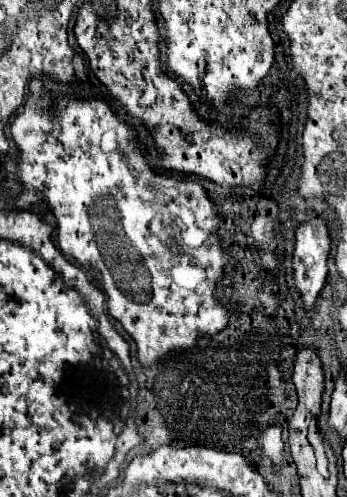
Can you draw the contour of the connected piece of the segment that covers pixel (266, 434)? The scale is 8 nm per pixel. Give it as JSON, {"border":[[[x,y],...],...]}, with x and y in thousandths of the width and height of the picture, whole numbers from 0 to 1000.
{"border":[[[775,857],[769,865],[758,865],[758,873],[746,877],[746,893],[764,918],[775,918],[787,926],[787,938],[804,942],[821,926],[816,909],[821,909],[821,893],[810,885],[810,857]]]}

